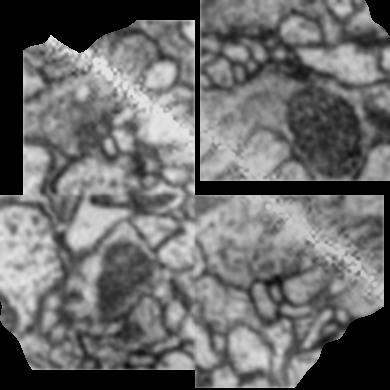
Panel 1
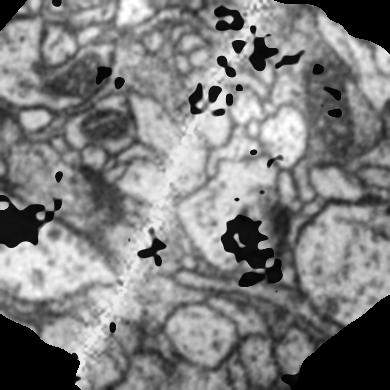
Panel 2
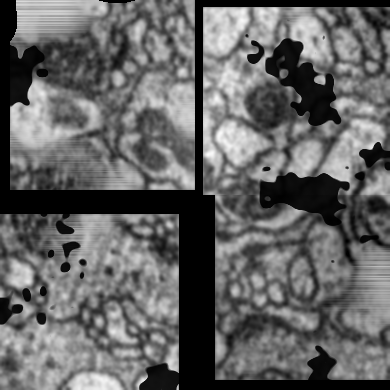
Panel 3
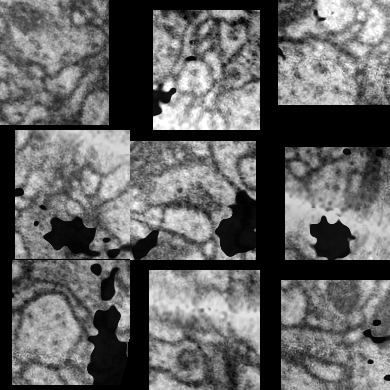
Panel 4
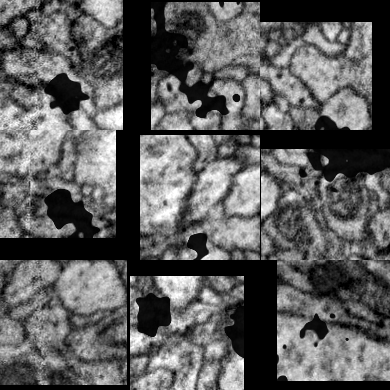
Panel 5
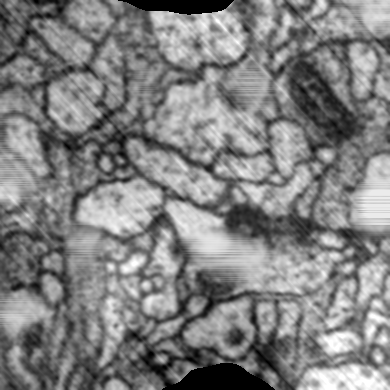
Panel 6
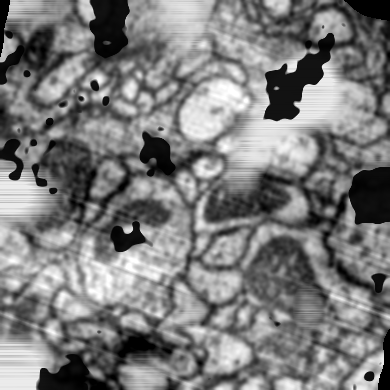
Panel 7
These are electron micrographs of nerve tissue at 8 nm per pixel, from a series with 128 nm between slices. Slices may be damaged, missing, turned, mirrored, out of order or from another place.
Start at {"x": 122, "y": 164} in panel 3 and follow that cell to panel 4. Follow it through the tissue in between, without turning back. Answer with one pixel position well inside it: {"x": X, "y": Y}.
{"x": 153, "y": 217}

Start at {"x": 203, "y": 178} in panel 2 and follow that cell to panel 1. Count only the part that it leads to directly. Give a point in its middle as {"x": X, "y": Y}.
{"x": 92, "y": 187}

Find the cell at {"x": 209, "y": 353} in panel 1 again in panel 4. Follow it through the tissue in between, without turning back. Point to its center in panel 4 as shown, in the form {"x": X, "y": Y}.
{"x": 89, "y": 181}

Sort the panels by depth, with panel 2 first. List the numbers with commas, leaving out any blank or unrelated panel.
2, 5, 6, 4, 7, 1, 3

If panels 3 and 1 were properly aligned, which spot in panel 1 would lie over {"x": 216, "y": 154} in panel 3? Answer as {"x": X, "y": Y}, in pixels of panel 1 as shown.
{"x": 194, "y": 216}

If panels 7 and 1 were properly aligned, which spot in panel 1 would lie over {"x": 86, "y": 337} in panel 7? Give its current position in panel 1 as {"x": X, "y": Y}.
{"x": 327, "y": 287}

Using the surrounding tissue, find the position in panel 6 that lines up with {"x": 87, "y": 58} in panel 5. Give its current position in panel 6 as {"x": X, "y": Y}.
{"x": 312, "y": 72}

